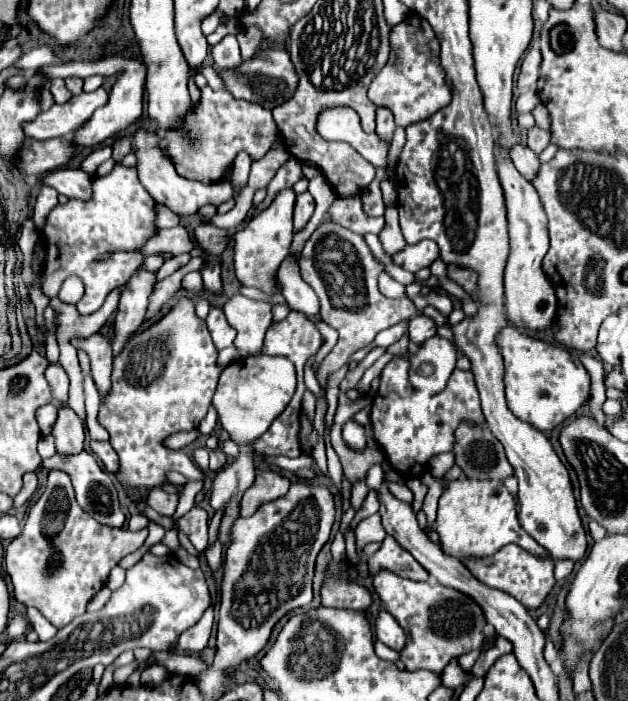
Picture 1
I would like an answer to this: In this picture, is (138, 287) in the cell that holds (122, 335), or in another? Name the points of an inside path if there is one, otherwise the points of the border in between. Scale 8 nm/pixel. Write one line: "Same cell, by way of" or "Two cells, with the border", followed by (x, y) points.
Same cell, by way of (132, 311)

